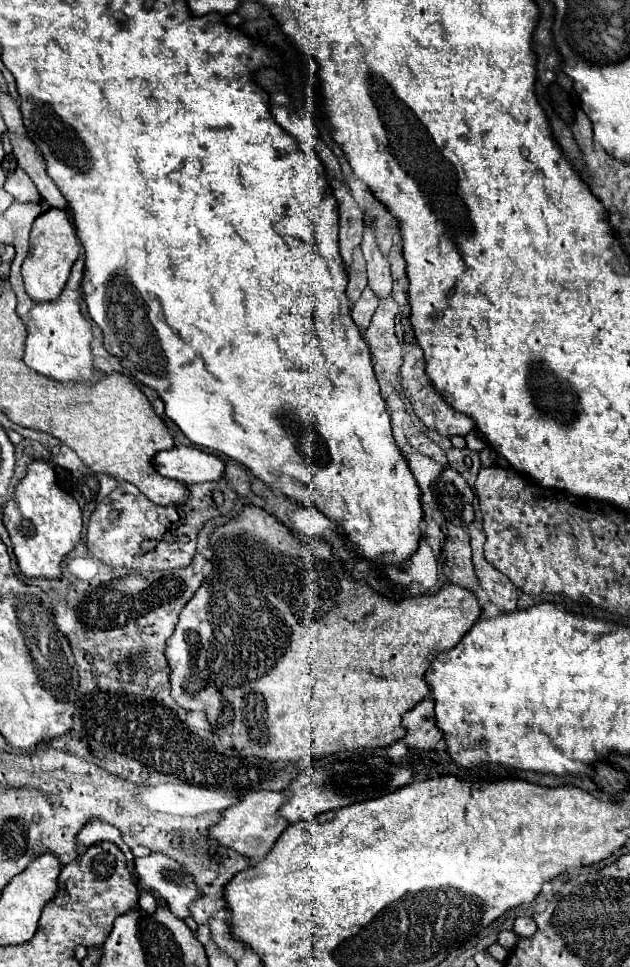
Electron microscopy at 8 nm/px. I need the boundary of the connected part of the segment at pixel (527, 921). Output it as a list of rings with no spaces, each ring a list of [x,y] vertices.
[[[522,916],[514,924],[514,932],[518,932],[518,936],[522,936],[522,938],[532,936],[536,932],[536,922],[532,918],[528,918],[528,916]]]

